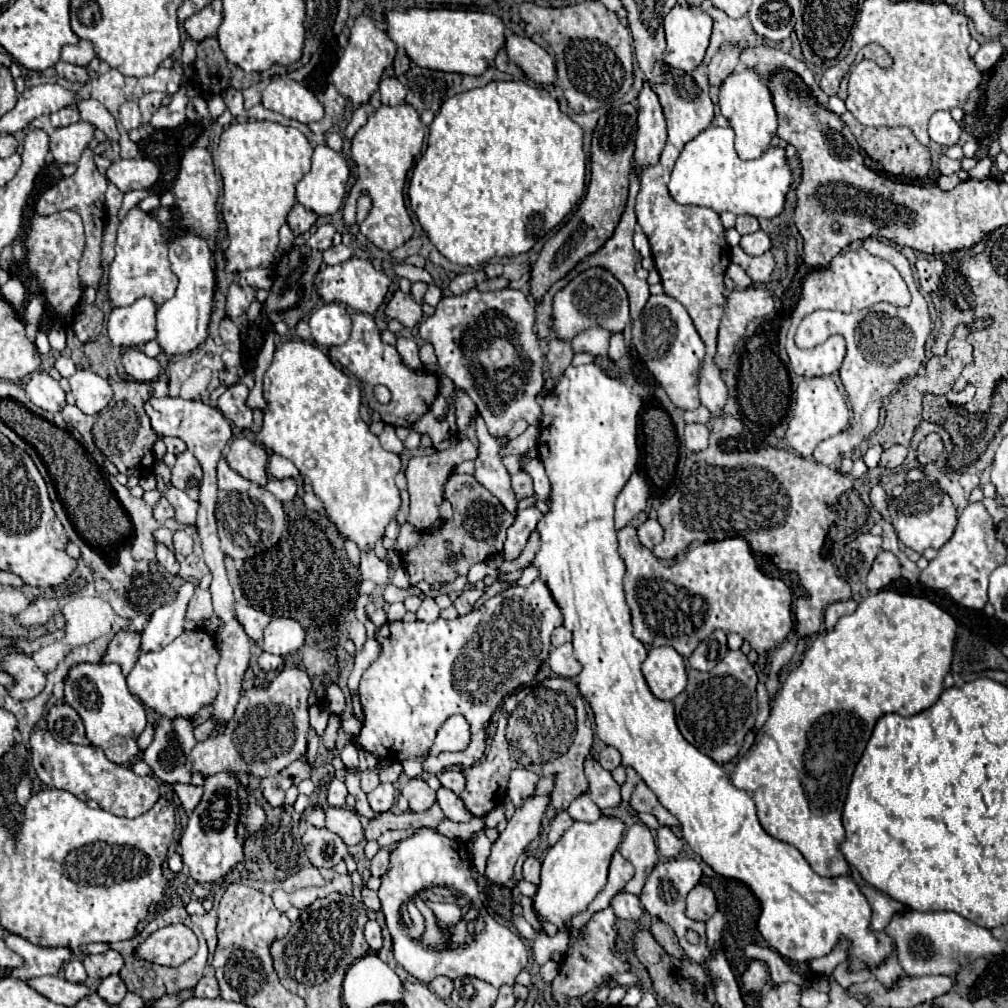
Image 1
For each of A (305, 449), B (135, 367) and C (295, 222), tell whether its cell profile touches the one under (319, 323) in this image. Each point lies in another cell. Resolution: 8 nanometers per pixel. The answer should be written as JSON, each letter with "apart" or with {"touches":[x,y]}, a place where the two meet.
{"A":{"touches":[315,344]},"B":"apart","C":"apart"}

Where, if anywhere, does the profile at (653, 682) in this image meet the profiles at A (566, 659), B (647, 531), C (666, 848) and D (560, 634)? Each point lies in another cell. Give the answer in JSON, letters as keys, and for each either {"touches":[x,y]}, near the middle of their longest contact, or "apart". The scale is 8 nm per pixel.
{"A":"apart","B":"apart","C":"apart","D":"apart"}

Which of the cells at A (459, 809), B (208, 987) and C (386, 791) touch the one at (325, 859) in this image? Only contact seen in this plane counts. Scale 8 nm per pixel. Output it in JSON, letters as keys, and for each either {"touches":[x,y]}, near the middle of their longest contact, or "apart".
{"A":"apart","B":"apart","C":"apart"}

